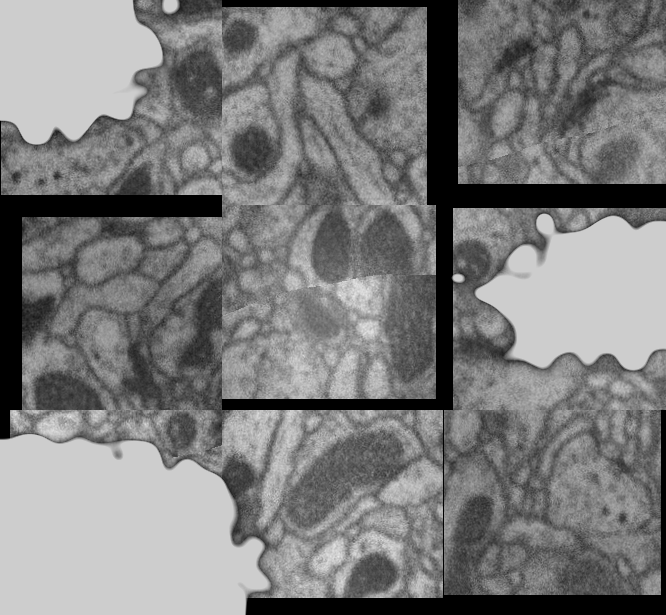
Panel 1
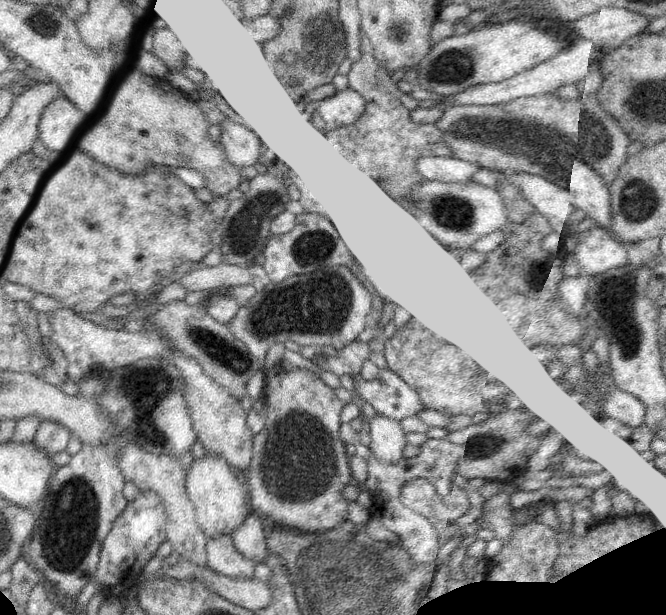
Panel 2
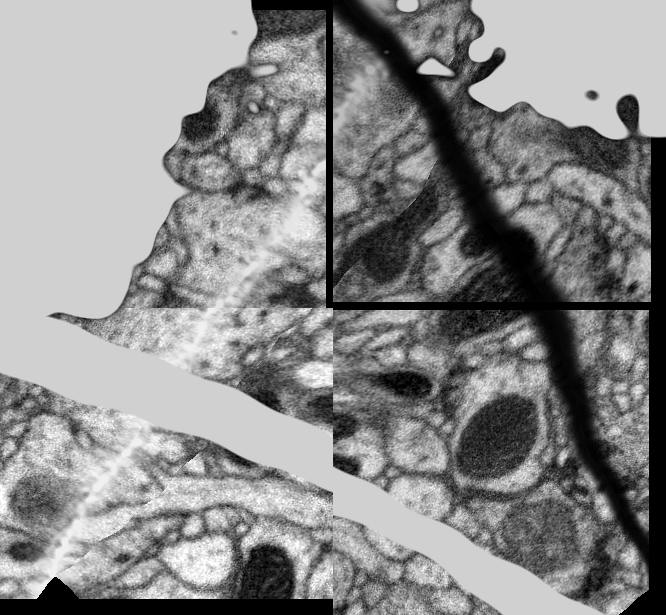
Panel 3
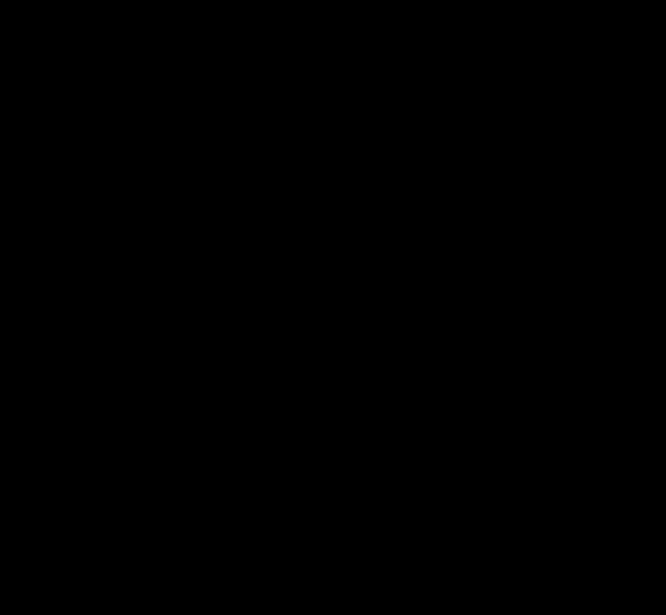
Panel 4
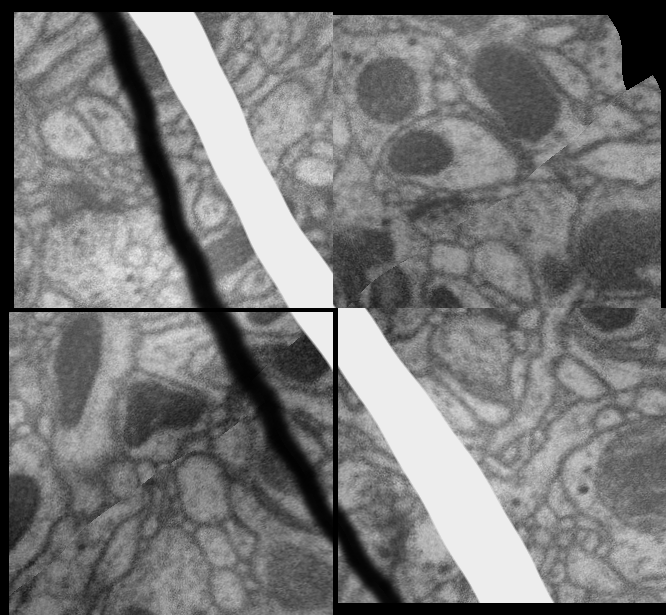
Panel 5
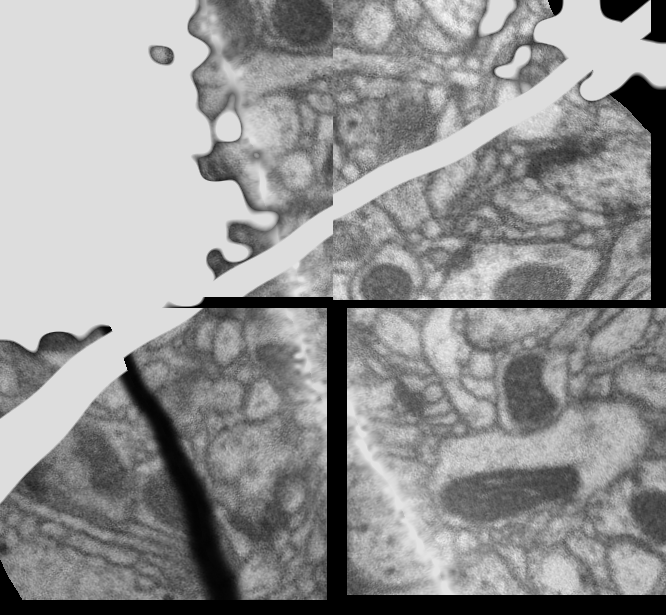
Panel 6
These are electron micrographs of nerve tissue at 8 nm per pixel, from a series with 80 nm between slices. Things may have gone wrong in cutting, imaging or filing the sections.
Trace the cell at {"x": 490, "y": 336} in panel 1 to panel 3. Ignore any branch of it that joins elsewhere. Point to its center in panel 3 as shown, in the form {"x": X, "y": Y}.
{"x": 643, "y": 273}

